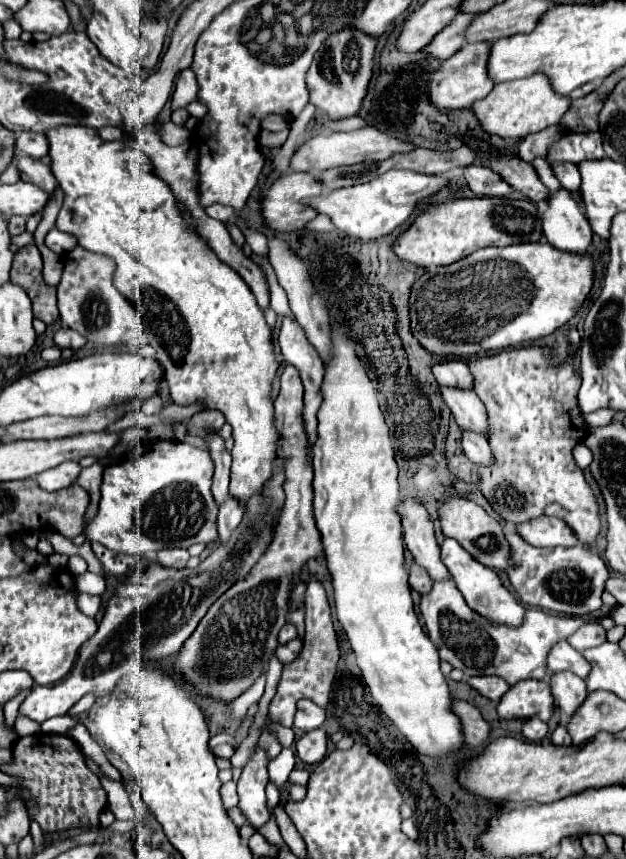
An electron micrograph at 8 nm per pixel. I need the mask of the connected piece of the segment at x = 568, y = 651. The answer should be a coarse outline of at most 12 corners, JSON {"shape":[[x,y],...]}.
{"shape":[[557,642],[547,666],[551,672],[571,670],[587,678],[591,664],[569,646]]}

